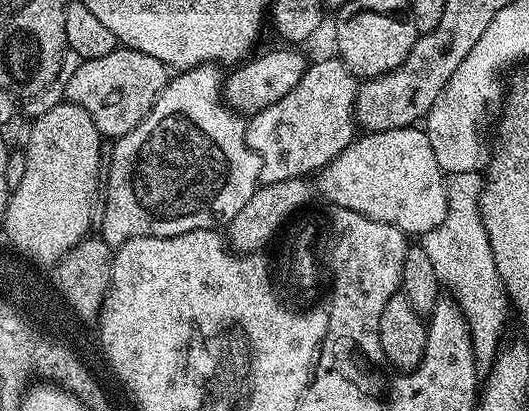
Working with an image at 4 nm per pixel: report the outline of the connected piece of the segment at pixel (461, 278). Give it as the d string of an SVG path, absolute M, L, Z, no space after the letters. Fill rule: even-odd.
M459 170L446 179L446 216L436 229L426 232L421 236L420 246L424 253L428 253L428 261L432 261L432 269L436 271L436 277L443 288L451 287L458 294L457 302L460 310L465 315L466 325L470 331L471 349L474 351L474 362L482 369L489 368L500 348L503 346L502 330L506 327L506 311L508 315L508 300L506 290L502 288L502 282L498 276L498 270L492 257L490 242L486 236L486 230L482 224L482 214L478 212L478 200L482 179L478 171Z

